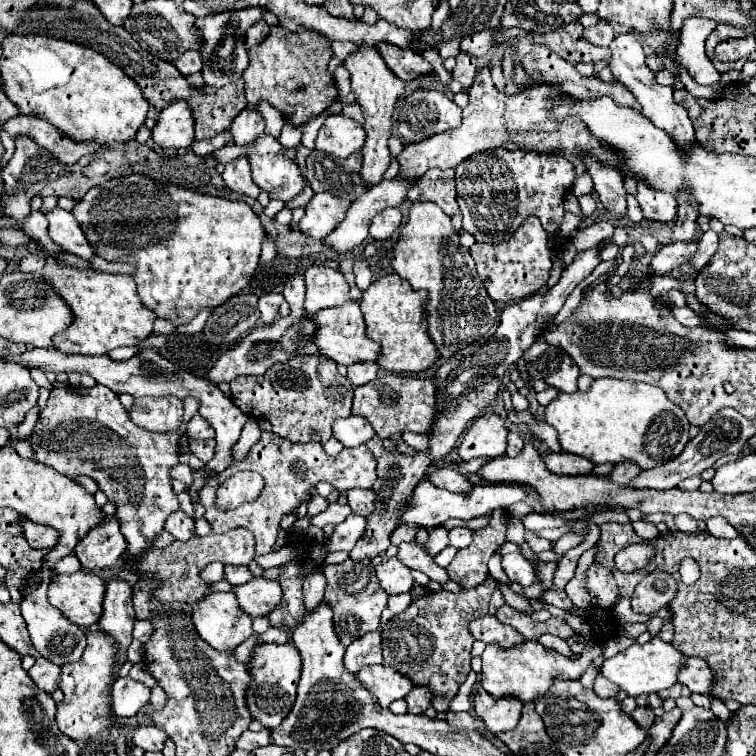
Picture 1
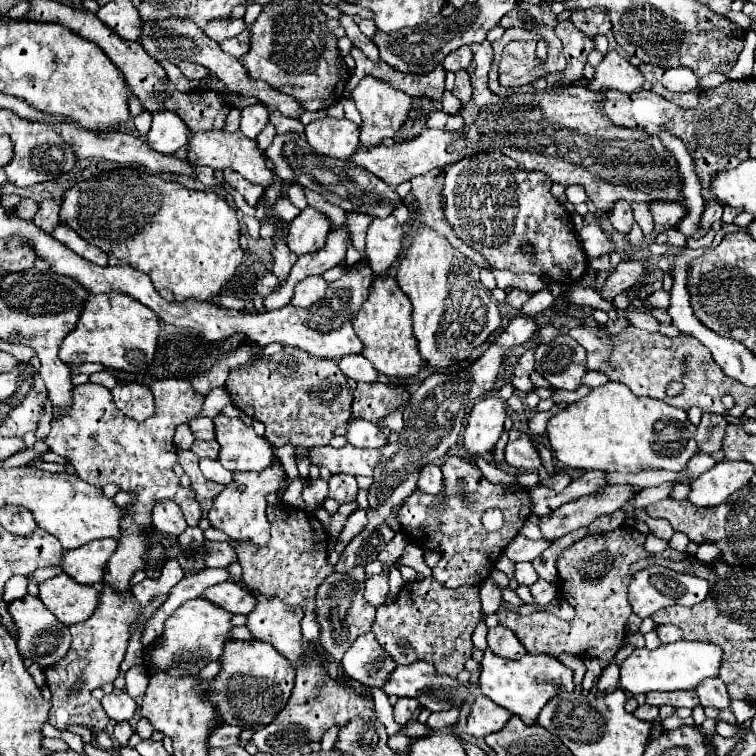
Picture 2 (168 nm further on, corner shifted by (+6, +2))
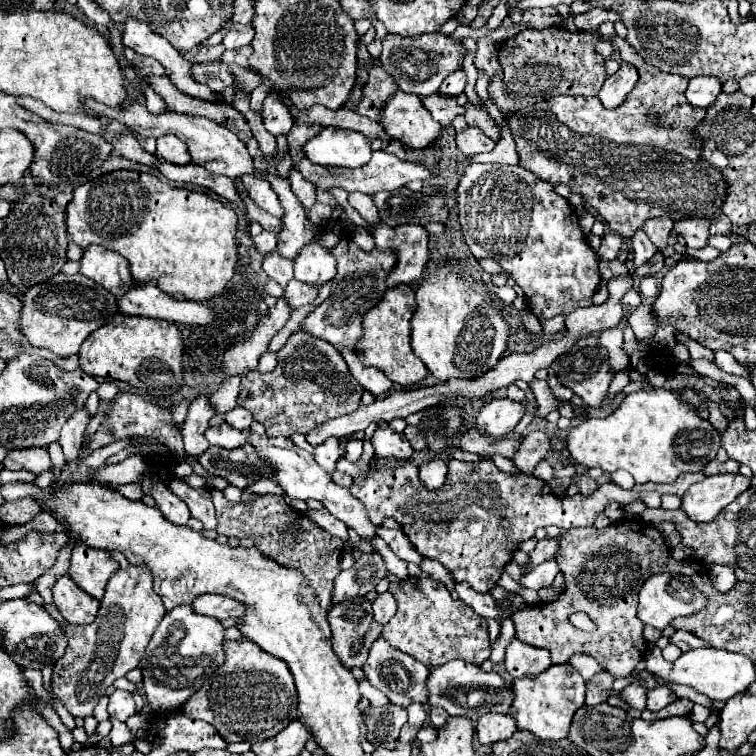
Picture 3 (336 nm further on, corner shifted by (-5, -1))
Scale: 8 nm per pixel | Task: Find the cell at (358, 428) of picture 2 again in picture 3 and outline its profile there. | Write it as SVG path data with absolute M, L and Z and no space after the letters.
M391 426L377 428L371 442L373 442L373 448L375 448L375 456L379 456L379 458L409 460L415 454L415 450L407 442L407 438L399 432L395 432Z

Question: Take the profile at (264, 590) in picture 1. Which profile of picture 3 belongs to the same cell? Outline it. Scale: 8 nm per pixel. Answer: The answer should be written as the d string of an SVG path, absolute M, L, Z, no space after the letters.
M203 594L199 598L195 598L195 602L191 604L195 612L203 614L203 616L211 616L217 620L223 618L239 618L245 612L245 606L235 602L233 598L225 598L219 594Z

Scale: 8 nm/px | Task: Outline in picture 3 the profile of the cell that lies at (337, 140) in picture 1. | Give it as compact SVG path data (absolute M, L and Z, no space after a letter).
M327 126L303 146L303 154L319 166L359 168L371 160L371 140L353 130Z

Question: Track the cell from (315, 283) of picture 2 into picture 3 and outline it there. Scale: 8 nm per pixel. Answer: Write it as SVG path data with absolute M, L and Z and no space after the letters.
M291 280L287 286L285 286L285 292L283 292L283 298L287 298L287 304L291 304L293 308L301 308L305 304L311 304L315 298L317 298L317 292L313 286L307 286L299 280Z

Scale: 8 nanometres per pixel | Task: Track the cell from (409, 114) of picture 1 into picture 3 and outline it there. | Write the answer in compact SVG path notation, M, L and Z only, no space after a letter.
M467 128L455 136L457 148L463 152L463 156L473 158L475 154L491 152L495 148L495 142L489 140L479 128Z

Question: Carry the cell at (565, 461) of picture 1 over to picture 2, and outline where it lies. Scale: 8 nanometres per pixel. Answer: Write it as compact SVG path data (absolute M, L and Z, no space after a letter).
M510 429L504 455L506 455L506 463L518 471L534 471L542 467L542 459L534 449L532 439L524 431Z

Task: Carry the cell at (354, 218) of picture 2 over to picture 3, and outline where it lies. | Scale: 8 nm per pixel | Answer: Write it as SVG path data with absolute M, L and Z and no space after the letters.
M353 192L353 194L349 194L349 204L369 222L369 224L373 224L373 222L379 222L379 208L375 206L375 202L373 202L373 196L371 194L363 194L363 192Z

